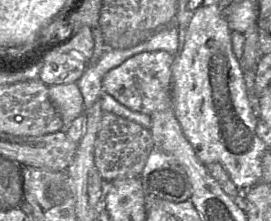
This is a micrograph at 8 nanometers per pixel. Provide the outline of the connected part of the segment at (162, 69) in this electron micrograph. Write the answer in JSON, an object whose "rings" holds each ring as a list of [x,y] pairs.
{"rings":[[[163,50],[139,53],[104,75],[103,92],[135,112],[151,115],[156,111],[172,110],[171,66],[173,58],[174,55]]]}

